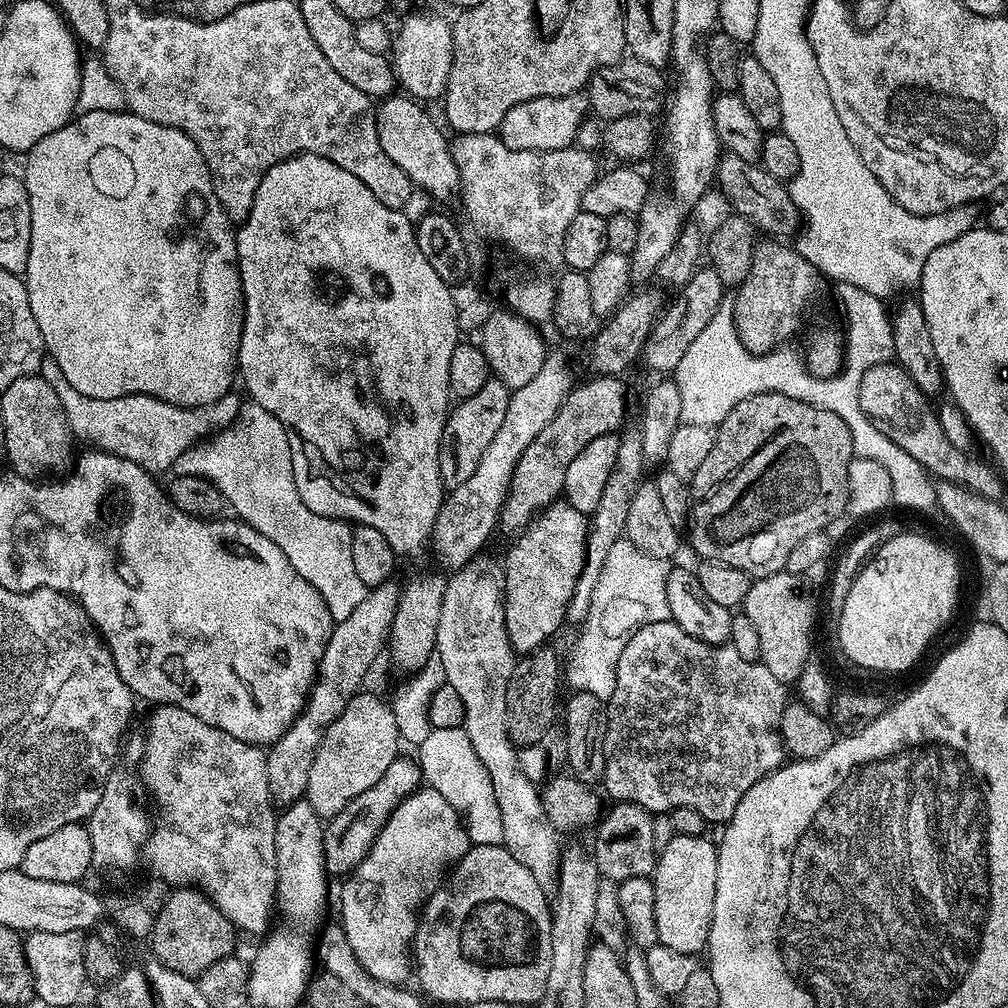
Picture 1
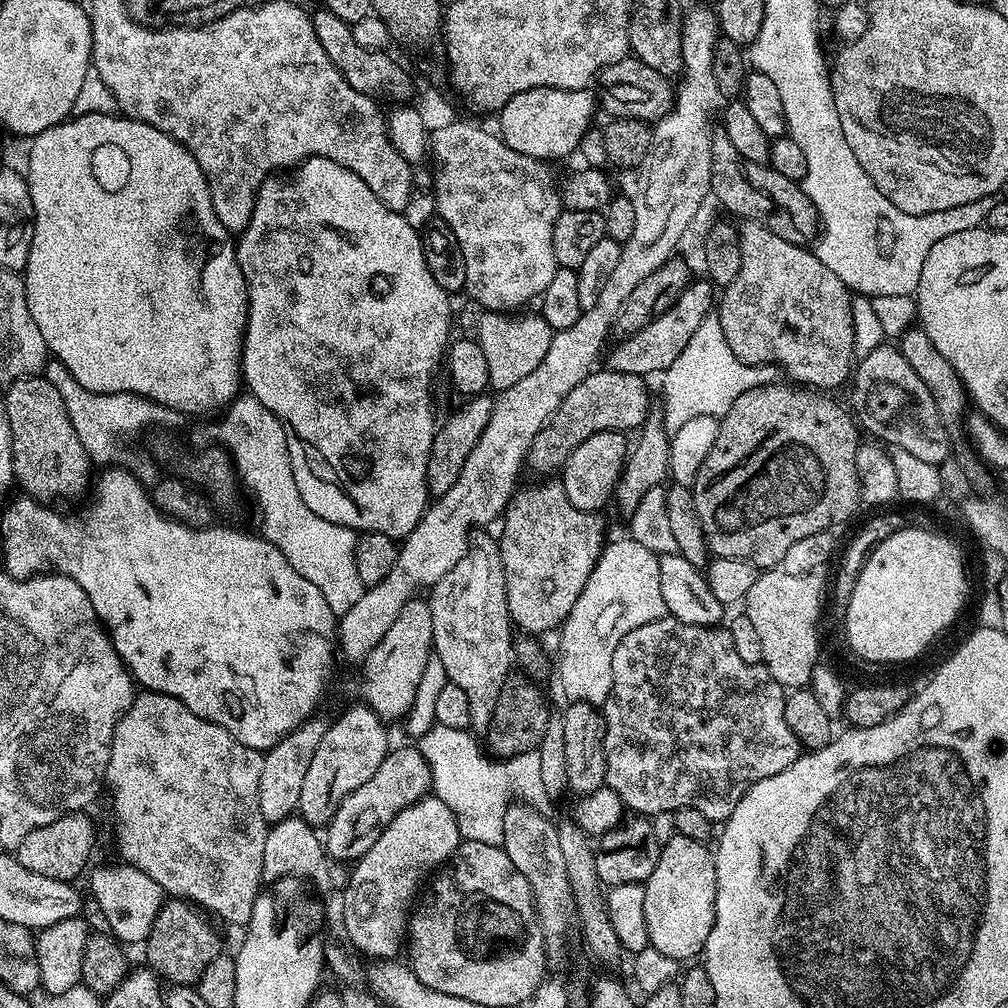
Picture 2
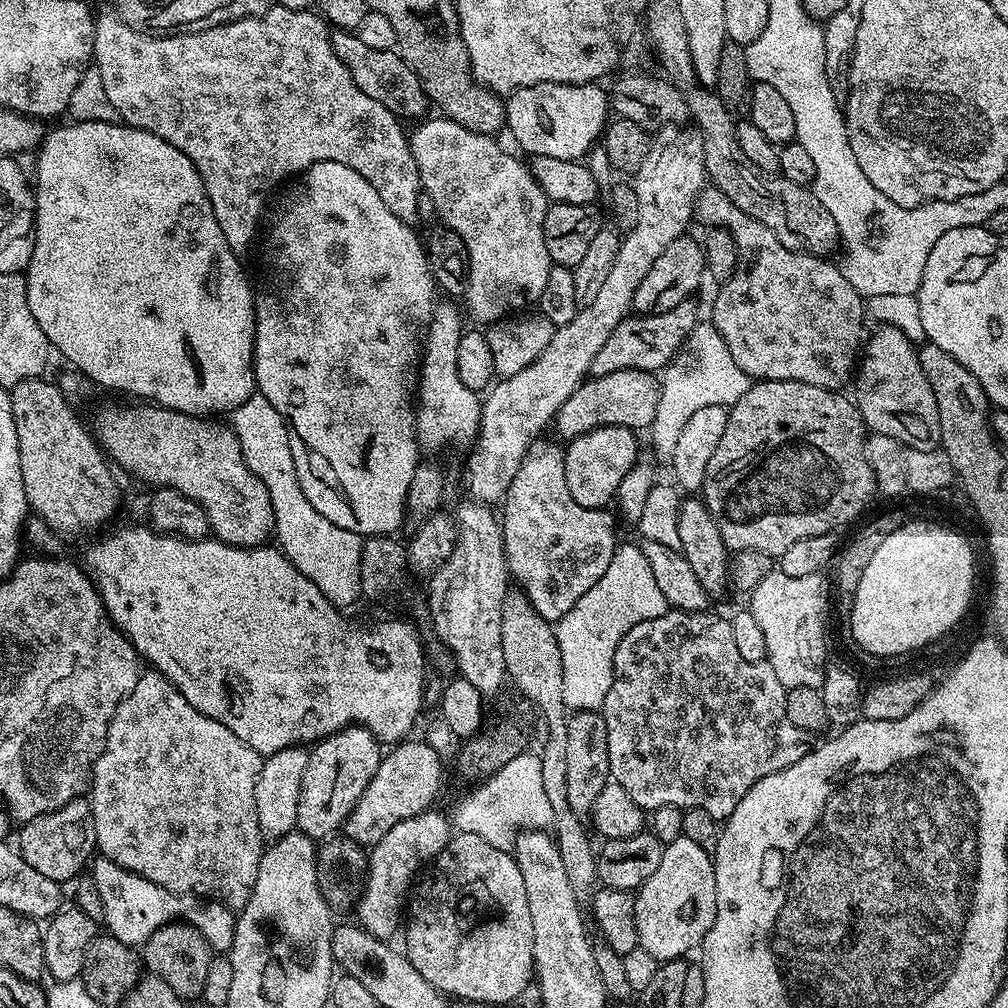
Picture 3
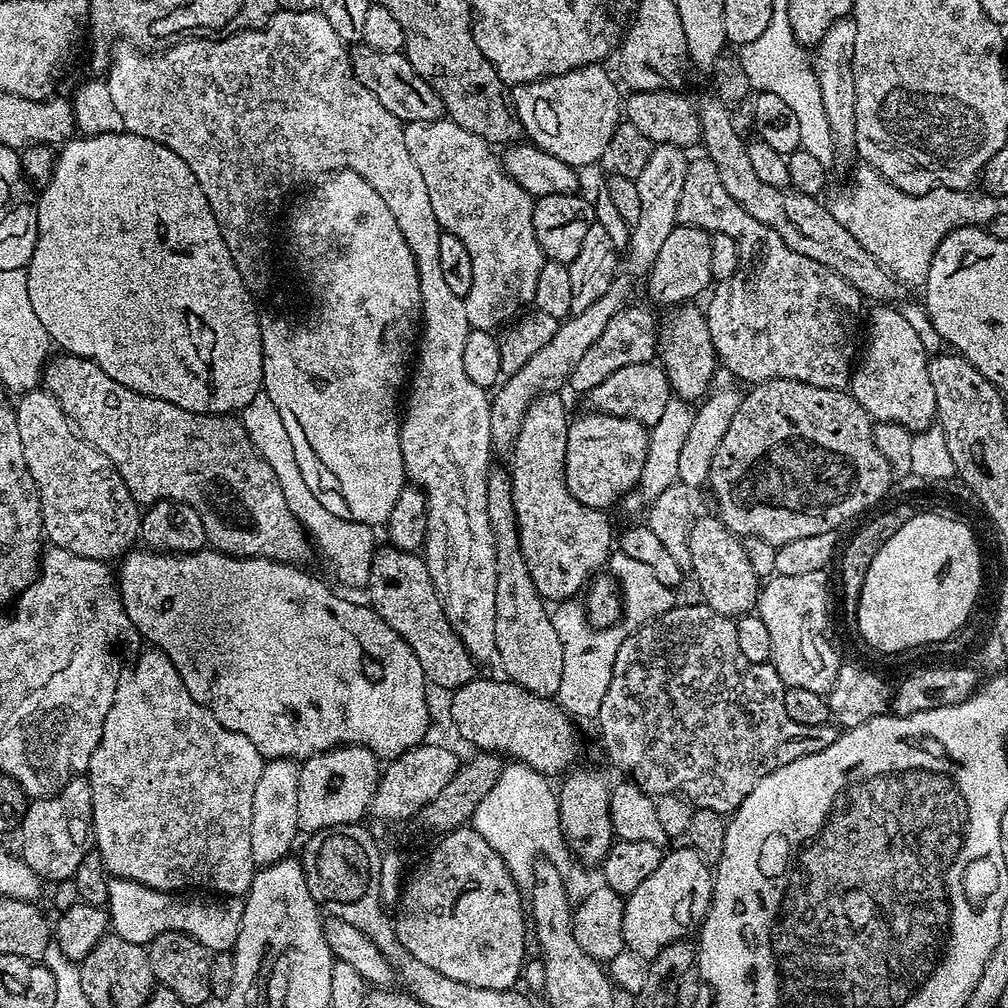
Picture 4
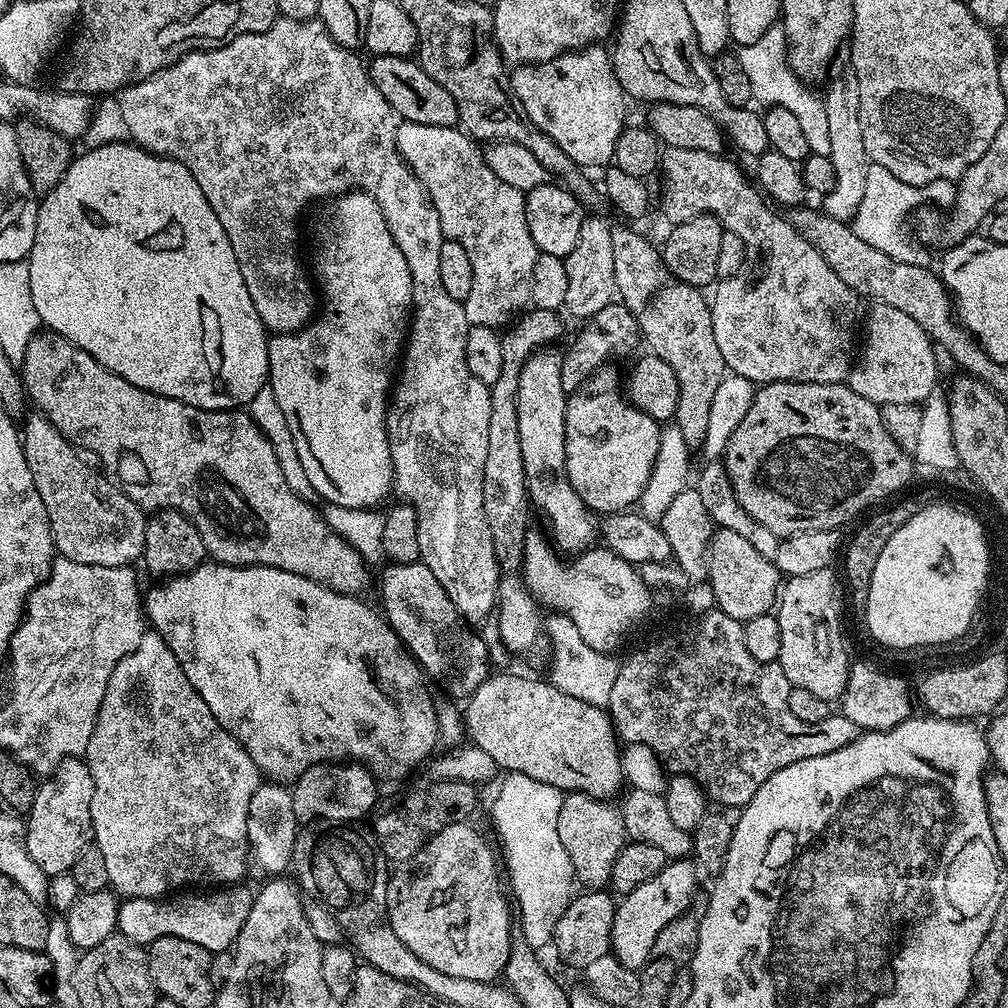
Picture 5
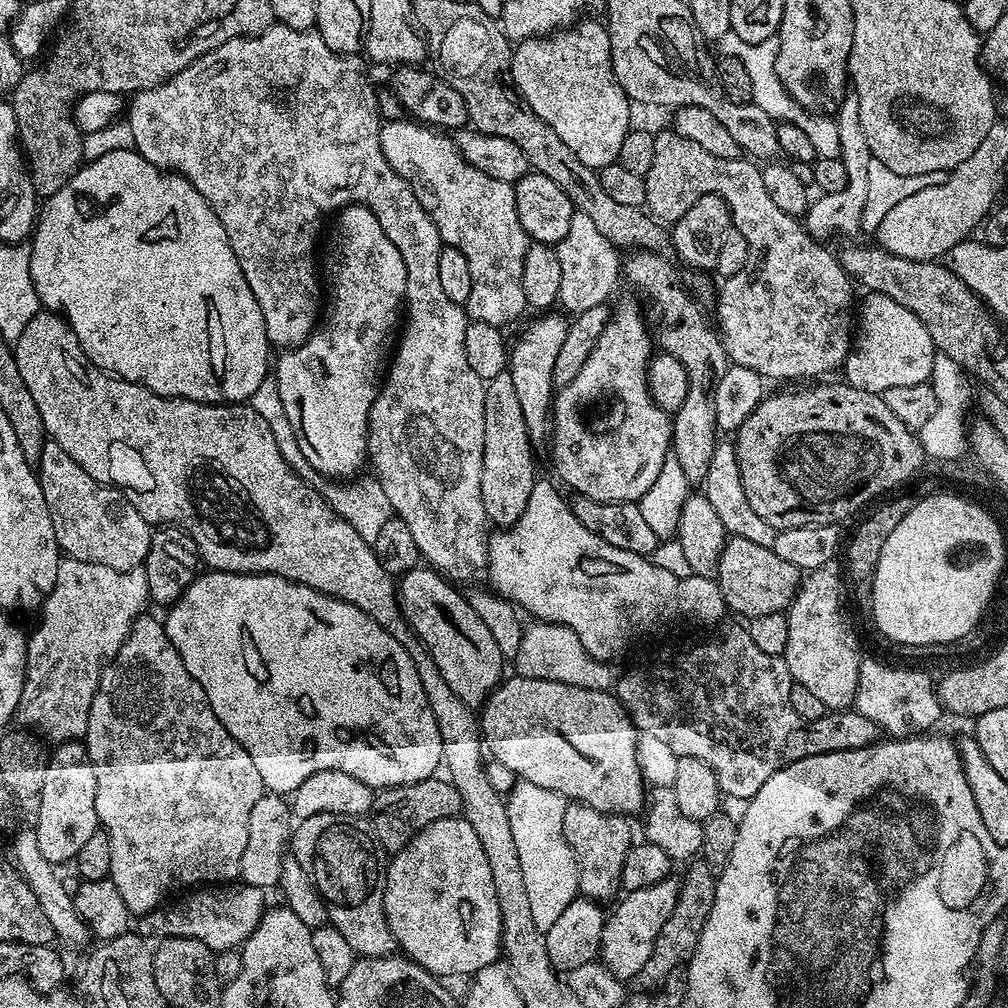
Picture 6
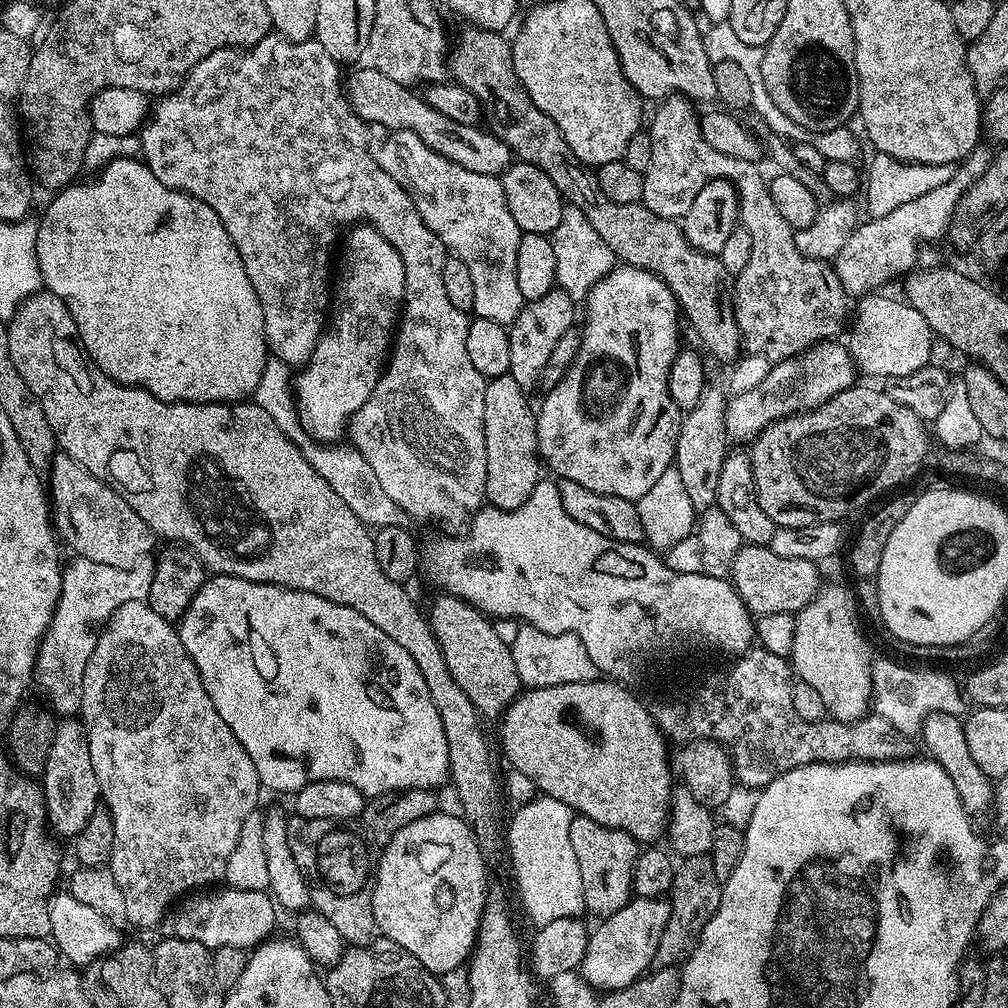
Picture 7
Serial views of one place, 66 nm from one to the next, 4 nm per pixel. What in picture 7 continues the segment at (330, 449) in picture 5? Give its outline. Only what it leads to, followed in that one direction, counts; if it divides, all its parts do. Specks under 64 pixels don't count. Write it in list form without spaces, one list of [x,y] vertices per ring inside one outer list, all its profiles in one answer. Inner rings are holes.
[[[365,223],[355,225],[347,229],[342,248],[343,244],[345,264],[340,268],[340,281],[334,284],[330,319],[310,358],[294,376],[300,422],[316,442],[339,441],[350,417],[370,398],[389,359],[404,303],[402,258],[378,230]]]

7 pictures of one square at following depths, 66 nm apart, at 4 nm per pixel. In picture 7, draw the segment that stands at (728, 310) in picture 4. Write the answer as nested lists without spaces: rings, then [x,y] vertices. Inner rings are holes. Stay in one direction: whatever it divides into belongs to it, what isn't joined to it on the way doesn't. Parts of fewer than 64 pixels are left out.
[[[671,95],[659,101],[660,109],[652,116],[652,125],[647,125],[650,136],[650,166],[644,173],[644,207],[667,220],[683,218],[690,210],[698,190],[711,180],[728,180],[736,185],[736,192],[745,205],[755,200],[764,200],[766,180],[760,177],[757,165],[750,160],[730,158],[730,154],[718,154],[706,138],[702,138],[697,105],[684,95]],[[776,216],[776,232],[750,231],[750,262],[746,270],[742,270],[734,278],[734,307],[740,338],[745,349],[748,348],[756,356],[767,362],[789,360],[791,356],[799,356],[806,349],[816,344],[831,341],[840,332],[840,327],[850,316],[850,297],[840,285],[835,271],[825,261],[806,258],[794,246],[793,229],[786,218]]]

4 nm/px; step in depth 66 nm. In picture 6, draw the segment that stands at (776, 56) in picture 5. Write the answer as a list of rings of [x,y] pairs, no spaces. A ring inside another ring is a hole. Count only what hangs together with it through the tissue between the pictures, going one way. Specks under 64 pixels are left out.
[[[729,30],[726,34],[722,34],[718,48],[720,48],[718,50],[720,56],[737,56],[742,62],[742,66],[746,66],[747,72],[750,73],[750,86],[754,90],[753,103],[760,106],[762,110],[766,110],[767,114],[772,116],[776,122],[798,126],[798,130],[802,130],[802,134],[806,134],[806,138],[810,138],[817,157],[835,156],[839,153],[840,143],[835,119],[821,118],[806,111],[802,106],[798,106],[798,102],[794,102],[794,98],[790,98],[786,86],[782,86],[776,73],[776,55],[778,54],[776,36],[766,38],[766,42],[751,44],[742,42],[742,38],[738,38]]]

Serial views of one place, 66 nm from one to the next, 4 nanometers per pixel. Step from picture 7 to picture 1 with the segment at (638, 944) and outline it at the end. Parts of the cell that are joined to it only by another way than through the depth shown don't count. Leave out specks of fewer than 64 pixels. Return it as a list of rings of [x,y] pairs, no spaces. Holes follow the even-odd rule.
[[[675,835],[670,843],[658,852],[656,871],[650,877],[654,886],[654,922],[658,922],[659,943],[670,946],[670,950],[678,950],[691,956],[703,953],[707,949],[710,922],[714,914],[714,890],[718,886],[718,848],[708,839],[707,835]]]

